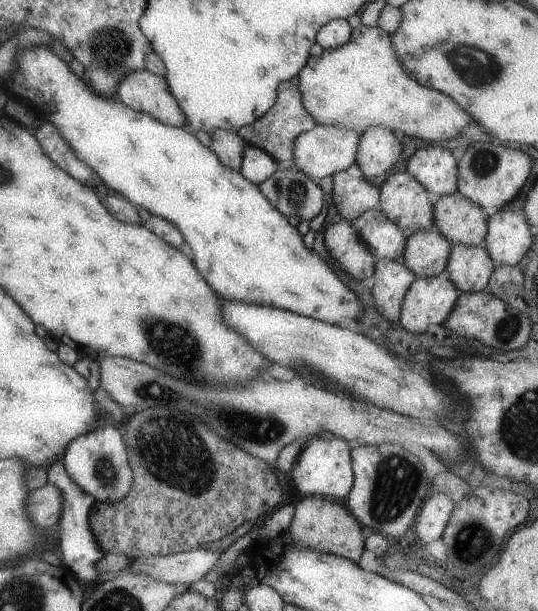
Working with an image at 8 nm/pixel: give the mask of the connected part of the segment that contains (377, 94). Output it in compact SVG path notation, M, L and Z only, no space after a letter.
M360 24L351 28L350 37L344 45L322 50L318 57L308 56L297 76L296 87L301 93L302 105L316 124L354 130L359 134L367 127L376 126L389 129L398 136L409 135L426 141L442 141L442 139L449 140L456 137L460 129L472 121L450 97L425 88L408 77L393 53L389 35L378 26Z

